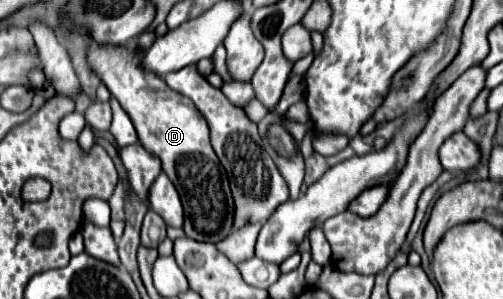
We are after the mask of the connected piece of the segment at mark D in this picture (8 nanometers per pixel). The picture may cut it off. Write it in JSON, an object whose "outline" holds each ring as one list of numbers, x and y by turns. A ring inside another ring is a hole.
{"outline":[[89,44,91,68,99,74,111,96,121,102,123,110,133,120,141,144,159,156,163,162,163,172,181,194,185,208,185,234,197,242,217,244,225,240,233,230,235,202,229,180,221,172,223,166,209,142,209,124,203,120,201,112,189,98,167,88,159,76,147,76,147,72,139,72,139,68,135,68,139,56,143,54,123,46,99,48,99,44]]}

